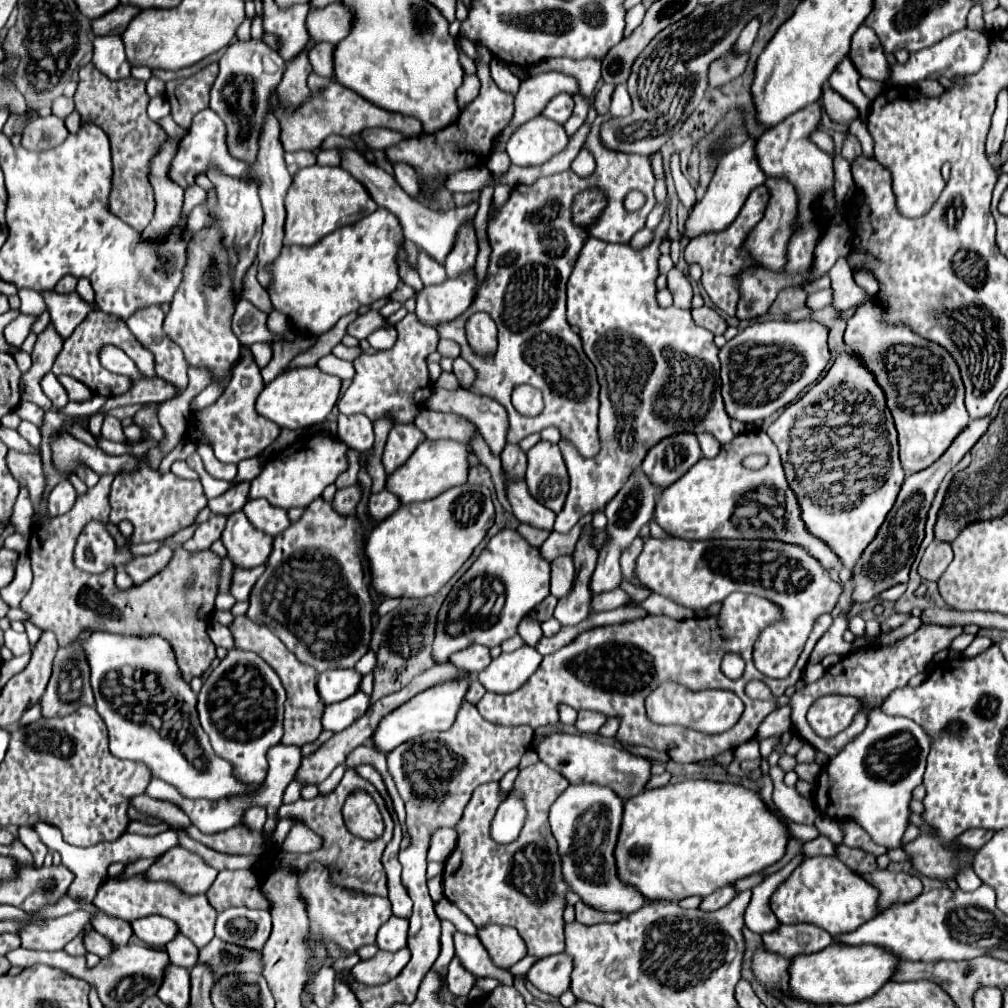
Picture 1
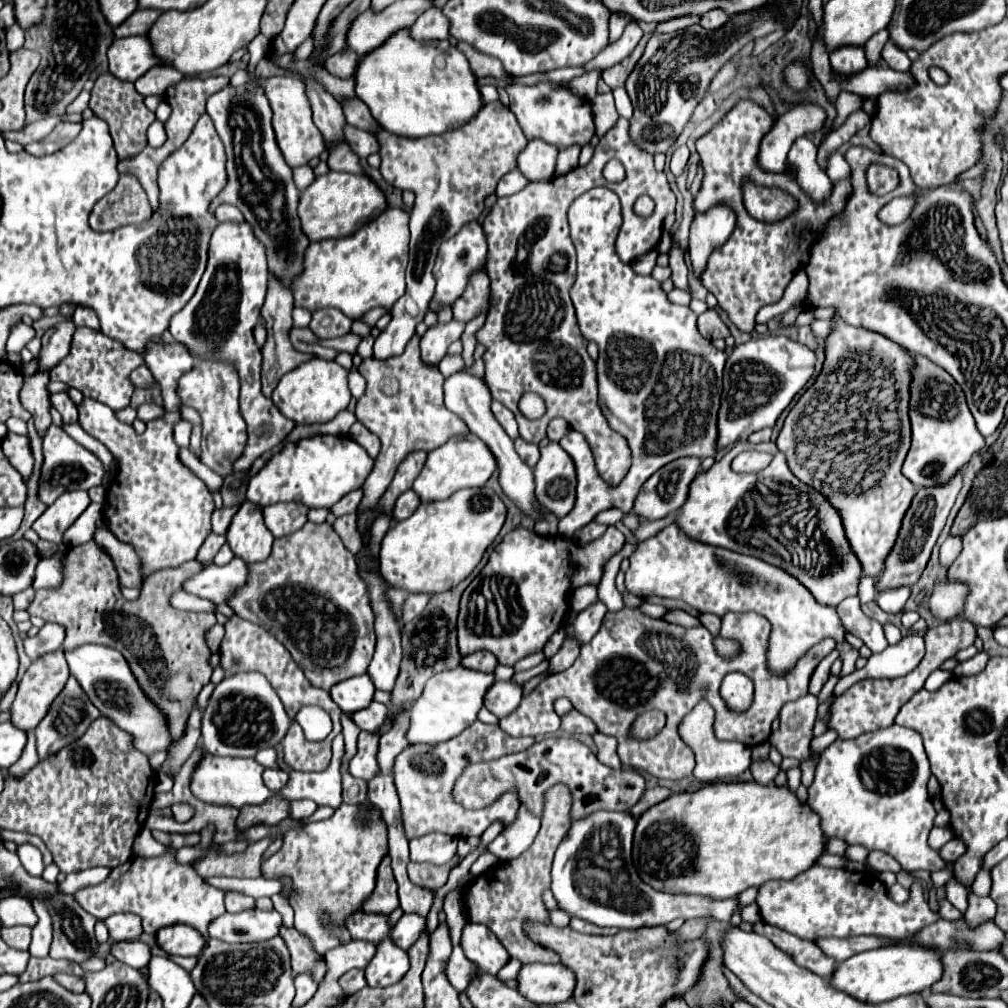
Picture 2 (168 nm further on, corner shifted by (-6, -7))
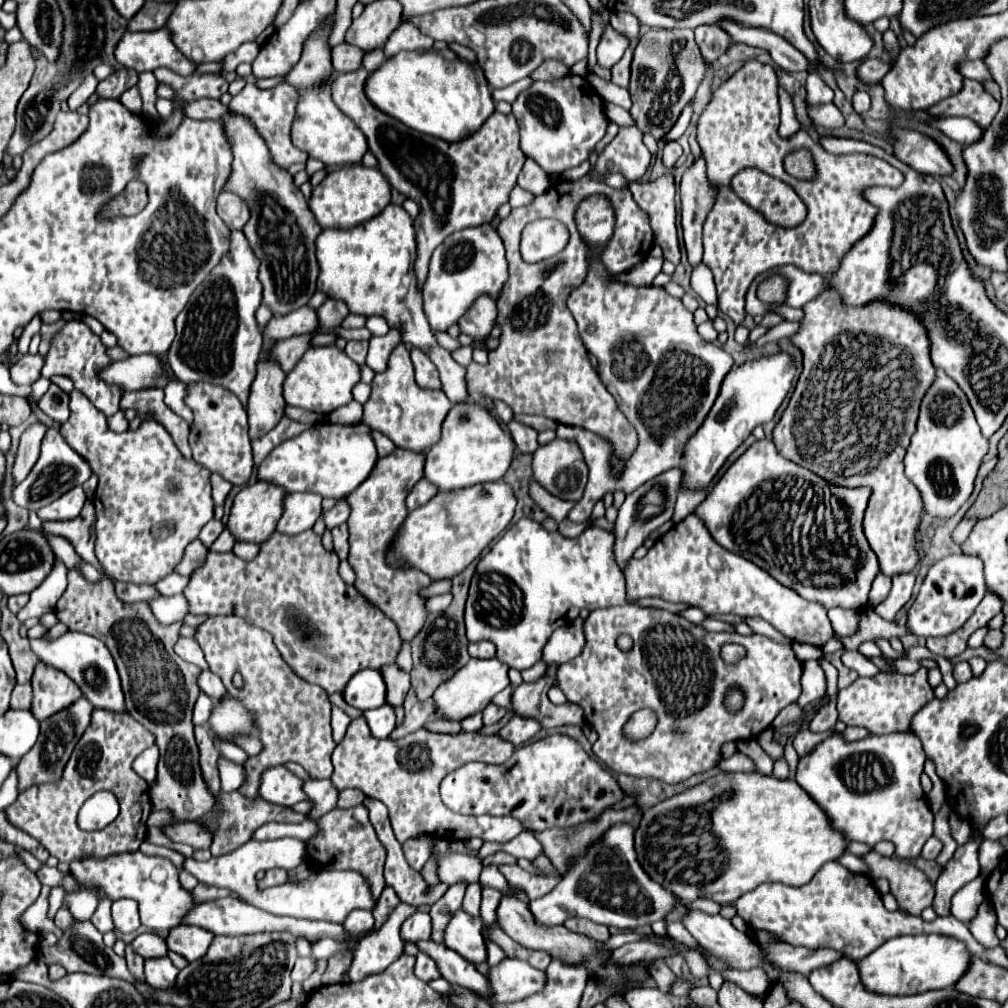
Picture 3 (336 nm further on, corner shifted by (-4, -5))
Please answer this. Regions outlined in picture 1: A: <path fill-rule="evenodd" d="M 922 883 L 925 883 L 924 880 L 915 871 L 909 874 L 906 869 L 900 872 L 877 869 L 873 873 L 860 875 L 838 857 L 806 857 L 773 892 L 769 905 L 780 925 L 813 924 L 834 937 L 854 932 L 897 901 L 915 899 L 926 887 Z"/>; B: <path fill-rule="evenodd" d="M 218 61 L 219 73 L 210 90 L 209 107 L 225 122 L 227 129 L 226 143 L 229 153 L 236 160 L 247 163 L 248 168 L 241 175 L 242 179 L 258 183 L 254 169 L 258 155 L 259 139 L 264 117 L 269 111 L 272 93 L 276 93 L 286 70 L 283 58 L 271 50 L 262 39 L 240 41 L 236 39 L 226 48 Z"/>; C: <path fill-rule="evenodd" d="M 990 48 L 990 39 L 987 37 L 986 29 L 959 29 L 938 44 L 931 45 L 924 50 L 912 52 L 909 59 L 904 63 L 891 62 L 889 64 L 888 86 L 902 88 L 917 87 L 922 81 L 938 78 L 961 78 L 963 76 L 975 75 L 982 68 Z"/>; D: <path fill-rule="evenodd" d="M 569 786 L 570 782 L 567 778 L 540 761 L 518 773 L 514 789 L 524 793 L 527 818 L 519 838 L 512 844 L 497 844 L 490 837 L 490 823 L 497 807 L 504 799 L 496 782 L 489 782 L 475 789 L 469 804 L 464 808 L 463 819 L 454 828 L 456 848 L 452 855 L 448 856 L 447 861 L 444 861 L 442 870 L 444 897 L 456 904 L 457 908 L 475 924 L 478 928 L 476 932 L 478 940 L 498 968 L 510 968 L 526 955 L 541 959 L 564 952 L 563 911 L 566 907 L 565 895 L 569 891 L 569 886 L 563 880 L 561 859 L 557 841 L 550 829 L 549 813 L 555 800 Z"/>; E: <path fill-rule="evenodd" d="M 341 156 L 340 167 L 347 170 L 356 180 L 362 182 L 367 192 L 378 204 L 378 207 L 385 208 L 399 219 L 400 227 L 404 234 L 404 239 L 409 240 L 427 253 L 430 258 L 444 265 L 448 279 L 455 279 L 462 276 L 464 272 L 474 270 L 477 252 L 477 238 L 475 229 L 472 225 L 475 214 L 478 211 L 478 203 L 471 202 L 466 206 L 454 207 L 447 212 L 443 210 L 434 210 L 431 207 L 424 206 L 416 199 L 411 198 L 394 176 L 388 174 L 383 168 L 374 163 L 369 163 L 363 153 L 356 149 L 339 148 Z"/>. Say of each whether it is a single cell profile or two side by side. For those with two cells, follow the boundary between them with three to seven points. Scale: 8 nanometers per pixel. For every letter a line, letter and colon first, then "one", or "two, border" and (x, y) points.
A: two, border (862, 875), (879, 892), (877, 899), (879, 911)
B: one
C: one
D: two, border (478, 928), (486, 923), (512, 927), (522, 939), (527, 954)
E: two, border (471, 223), (465, 223), (458, 230), (452, 247), (446, 255), (444, 264)

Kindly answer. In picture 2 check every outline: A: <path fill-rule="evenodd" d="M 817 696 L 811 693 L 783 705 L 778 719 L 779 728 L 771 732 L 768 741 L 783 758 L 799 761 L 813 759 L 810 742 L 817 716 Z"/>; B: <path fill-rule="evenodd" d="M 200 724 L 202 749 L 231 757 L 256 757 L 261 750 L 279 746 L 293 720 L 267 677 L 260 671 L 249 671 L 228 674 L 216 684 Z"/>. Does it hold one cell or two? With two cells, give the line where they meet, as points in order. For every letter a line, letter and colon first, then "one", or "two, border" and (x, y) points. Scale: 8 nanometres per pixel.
A: one
B: one

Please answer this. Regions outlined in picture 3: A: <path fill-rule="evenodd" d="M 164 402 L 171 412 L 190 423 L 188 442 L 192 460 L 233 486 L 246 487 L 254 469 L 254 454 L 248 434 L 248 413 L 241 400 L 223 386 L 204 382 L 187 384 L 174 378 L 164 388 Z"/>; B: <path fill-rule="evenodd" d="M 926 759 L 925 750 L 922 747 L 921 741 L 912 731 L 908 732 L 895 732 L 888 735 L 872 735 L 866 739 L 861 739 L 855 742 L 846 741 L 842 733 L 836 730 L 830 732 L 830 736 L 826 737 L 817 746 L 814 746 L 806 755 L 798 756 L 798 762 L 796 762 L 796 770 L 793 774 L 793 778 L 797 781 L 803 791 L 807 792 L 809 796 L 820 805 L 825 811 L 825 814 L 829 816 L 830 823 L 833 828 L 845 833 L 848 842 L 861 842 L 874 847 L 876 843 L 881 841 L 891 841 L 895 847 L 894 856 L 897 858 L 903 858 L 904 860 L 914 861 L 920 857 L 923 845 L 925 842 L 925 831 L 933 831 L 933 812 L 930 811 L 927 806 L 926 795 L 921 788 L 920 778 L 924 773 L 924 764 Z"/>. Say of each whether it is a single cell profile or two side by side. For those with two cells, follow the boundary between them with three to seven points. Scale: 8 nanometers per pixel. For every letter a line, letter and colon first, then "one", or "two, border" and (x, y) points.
A: two, border (188, 384), (185, 404), (193, 415), (191, 424)
B: one

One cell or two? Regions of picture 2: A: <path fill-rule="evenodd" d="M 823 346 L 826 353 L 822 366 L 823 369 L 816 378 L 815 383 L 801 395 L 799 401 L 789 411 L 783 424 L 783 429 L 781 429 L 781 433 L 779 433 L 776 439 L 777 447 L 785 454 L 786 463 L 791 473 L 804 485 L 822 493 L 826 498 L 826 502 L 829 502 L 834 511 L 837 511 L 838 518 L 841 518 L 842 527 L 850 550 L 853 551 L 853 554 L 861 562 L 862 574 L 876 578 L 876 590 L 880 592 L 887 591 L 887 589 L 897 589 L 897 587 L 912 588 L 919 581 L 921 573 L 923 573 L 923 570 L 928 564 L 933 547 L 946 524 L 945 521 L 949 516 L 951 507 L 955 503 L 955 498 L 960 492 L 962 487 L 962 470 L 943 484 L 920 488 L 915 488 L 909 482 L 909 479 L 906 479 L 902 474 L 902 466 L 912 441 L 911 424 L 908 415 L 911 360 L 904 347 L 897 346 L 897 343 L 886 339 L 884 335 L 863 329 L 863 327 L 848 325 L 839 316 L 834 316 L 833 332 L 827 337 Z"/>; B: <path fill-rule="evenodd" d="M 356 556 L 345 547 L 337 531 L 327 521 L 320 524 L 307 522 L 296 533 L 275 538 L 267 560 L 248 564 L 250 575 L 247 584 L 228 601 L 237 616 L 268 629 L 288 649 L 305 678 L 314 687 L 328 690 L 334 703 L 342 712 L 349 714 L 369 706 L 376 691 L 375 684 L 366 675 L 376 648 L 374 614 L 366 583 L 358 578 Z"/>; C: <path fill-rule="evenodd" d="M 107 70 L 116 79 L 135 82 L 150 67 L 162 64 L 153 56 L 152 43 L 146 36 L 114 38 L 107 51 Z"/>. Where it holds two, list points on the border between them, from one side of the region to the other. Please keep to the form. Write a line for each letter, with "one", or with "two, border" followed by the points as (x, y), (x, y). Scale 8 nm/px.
A: two, border (916, 488), (901, 519), (896, 538), (884, 558), (881, 571), (875, 577)
B: two, border (365, 674), (356, 674), (344, 678), (327, 689)
C: one

